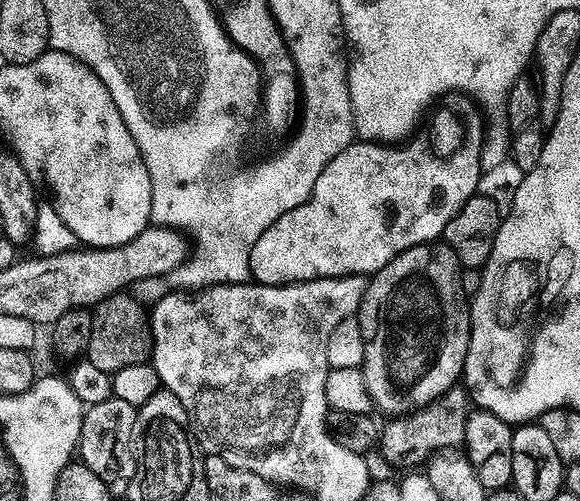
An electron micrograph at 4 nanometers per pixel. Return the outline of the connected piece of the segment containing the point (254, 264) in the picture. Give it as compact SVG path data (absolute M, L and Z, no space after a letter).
M447 92L429 113L430 125L426 132L419 131L405 142L355 142L340 150L320 170L320 178L316 178L316 186L312 186L308 199L296 206L296 210L288 210L288 214L276 218L256 238L250 251L251 277L261 277L258 275L262 264L274 264L272 280L276 284L299 284L301 280L319 280L322 276L366 276L388 266L404 250L437 241L448 222L456 218L460 206L478 191L478 179L483 174L481 111L466 93Z

